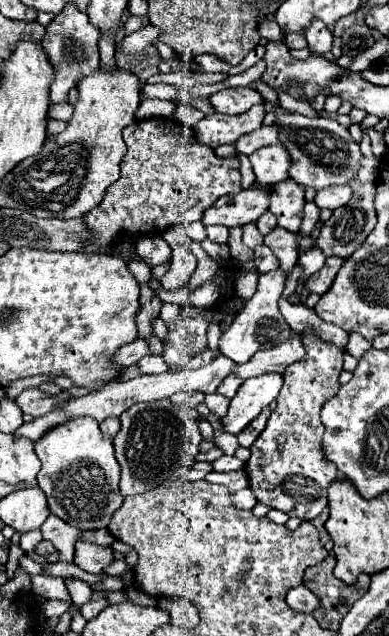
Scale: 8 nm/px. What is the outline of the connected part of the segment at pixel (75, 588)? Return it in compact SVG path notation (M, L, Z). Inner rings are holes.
M65 580L65 582L67 582L67 588L69 588L69 594L73 598L73 604L83 606L91 600L93 590L89 588L89 584L85 584L83 580Z

